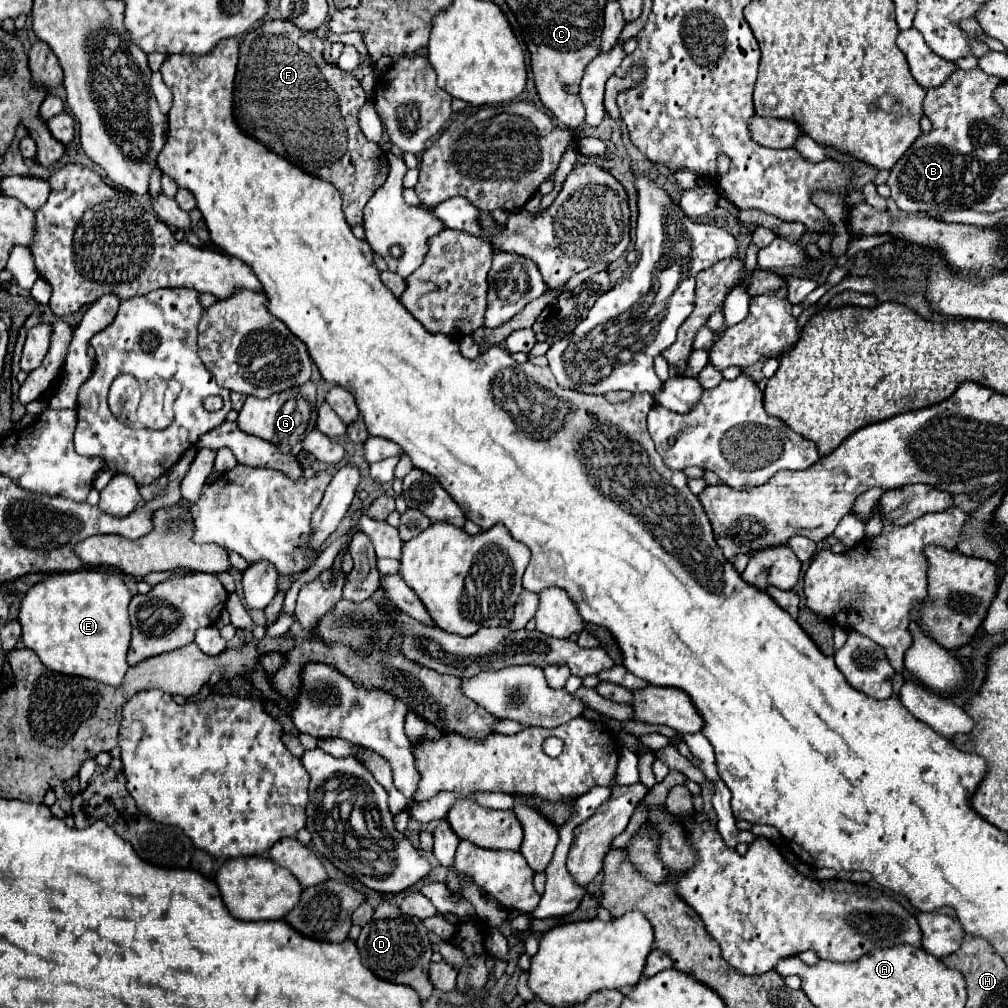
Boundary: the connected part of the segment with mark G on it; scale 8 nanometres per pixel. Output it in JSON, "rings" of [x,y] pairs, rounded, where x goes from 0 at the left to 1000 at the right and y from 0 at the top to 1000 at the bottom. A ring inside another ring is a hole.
{"rings":[[[309,378],[299,384],[299,392],[287,392],[285,398],[281,398],[279,392],[269,392],[267,396],[245,394],[241,406],[237,408],[235,420],[243,430],[275,441],[283,451],[297,451],[301,445],[299,436],[303,436],[303,432],[313,426],[314,408],[309,404],[309,394],[313,396],[313,386]]]}

